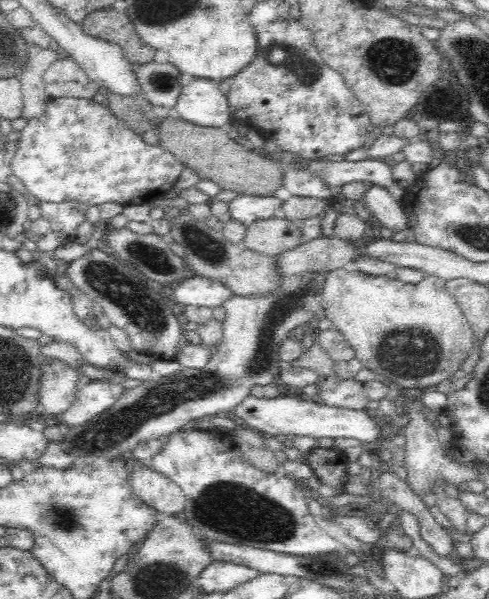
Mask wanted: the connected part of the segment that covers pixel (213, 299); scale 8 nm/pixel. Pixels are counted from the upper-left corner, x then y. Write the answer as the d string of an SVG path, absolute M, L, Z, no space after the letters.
M198 276L198 278L188 278L184 282L174 286L173 303L182 304L185 307L201 307L215 310L222 307L222 302L232 298L232 294L226 287L222 287L219 282L214 282L209 278Z

